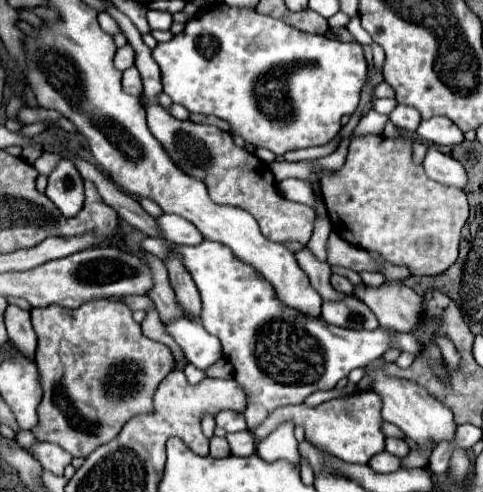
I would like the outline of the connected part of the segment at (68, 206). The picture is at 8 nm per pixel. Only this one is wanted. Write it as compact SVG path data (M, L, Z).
M61 159L49 175L45 195L59 207L65 217L73 217L83 207L83 179L75 165Z

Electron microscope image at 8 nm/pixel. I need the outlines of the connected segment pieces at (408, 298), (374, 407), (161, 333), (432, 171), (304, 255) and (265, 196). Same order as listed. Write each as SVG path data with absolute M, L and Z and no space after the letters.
M385 281L379 287L355 285L355 297L361 299L377 317L381 327L411 333L421 317L421 295L411 287Z
M359 391L347 399L331 399L317 407L307 407L303 403L277 407L261 425L253 427L251 433L261 439L283 421L303 425L307 441L311 441L315 447L333 453L345 463L365 465L375 453L381 453L385 449L385 435L381 433L381 399L377 397L377 393L371 391Z
M147 309L147 311L145 311L145 319L143 319L143 323L141 323L141 331L143 331L145 337L149 337L149 339L155 339L155 341L165 343L165 345L175 353L175 357L179 357L179 359L183 359L183 363L187 363L185 357L183 357L183 351L179 349L179 345L173 341L173 337L169 337L169 335L165 333L163 323L161 323L161 319L159 319L159 313L157 313L155 309Z
M429 147L423 167L425 167L425 173L437 183L459 187L459 189L463 189L467 185L467 173L465 173L463 165L459 161L451 159L449 155L437 151L435 147Z
M303 247L301 251L295 253L297 263L301 265L301 269L307 273L311 285L317 289L317 293L323 299L329 301L337 301L343 299L343 293L337 293L331 285L329 285L329 275L331 275L331 267L329 263L321 263L319 259L315 259L315 255L309 251L309 247Z
M107 1L105 11L117 21L121 33L127 37L127 43L135 51L135 67L141 73L143 97L147 99L145 111L147 111L149 131L153 133L153 137L157 137L157 141L165 147L165 151L173 157L173 161L185 173L203 179L209 189L209 197L215 203L235 205L235 207L241 207L247 213L251 213L257 219L261 233L267 239L277 241L277 243L299 241L299 243L307 245L311 239L311 233L313 233L315 211L309 205L293 203L293 201L287 201L283 195L279 195L279 191L275 187L275 177L273 177L269 165L263 163L253 153L247 153L245 149L237 147L233 143L233 137L227 131L221 131L211 125L197 125L193 121L179 121L173 115L169 115L157 101L157 95L161 91L161 75L159 75L157 63L151 57L151 49L143 43L141 33L129 21L129 17L123 15L111 1Z

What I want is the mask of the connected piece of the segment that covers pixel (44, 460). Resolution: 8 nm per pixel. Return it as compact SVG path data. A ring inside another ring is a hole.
M35 443L27 449L45 471L51 471L53 475L63 475L63 469L71 463L71 455L67 451L63 451L59 445L55 443Z

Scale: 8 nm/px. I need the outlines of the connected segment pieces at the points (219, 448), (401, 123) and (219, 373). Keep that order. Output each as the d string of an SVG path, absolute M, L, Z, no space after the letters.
M213 436L210 439L209 455L215 458L227 457L231 454L229 444L224 437Z
M397 105L389 115L389 119L395 123L397 129L405 129L405 131L415 131L417 125L421 123L421 115L417 113L417 109L405 105Z
M219 359L217 363L211 365L211 369L205 371L205 375L207 377L233 377L233 369L231 369L231 365L227 361Z

